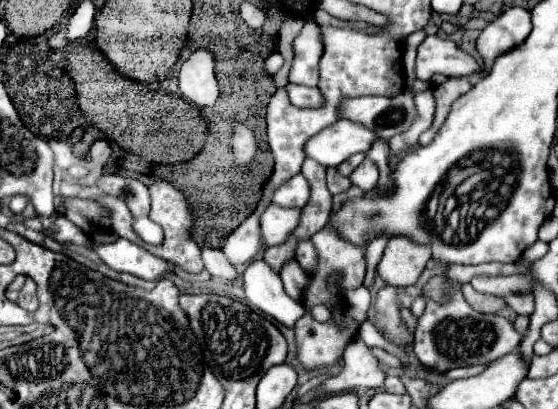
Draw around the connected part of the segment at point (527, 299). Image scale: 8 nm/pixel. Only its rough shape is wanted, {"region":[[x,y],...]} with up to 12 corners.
{"region":[[505,296],[519,314],[533,314],[533,296]]}

